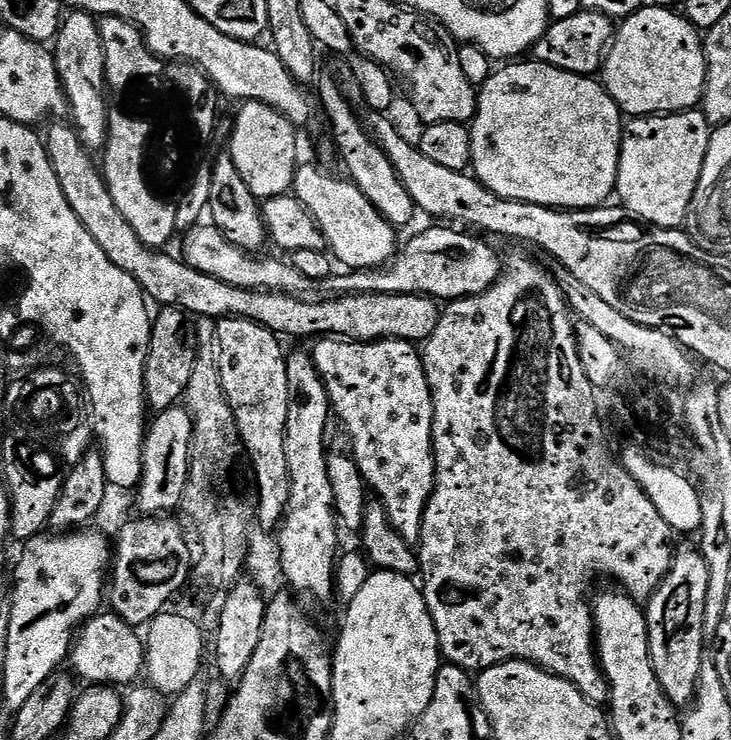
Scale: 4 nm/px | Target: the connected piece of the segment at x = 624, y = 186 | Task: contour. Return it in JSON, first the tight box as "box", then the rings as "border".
{"box":[615,110,710,229],"border":[[[689,110],[658,116],[642,116],[627,121],[620,141],[620,161],[616,175],[615,195],[620,196],[619,203],[629,217],[637,216],[645,220],[645,225],[657,228],[679,229],[686,218],[686,210],[690,206],[690,198],[694,198],[694,190],[698,186],[698,178],[702,172],[710,125],[703,111]]]}

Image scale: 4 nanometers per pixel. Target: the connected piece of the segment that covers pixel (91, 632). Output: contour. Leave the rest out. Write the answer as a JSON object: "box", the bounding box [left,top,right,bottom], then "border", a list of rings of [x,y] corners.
{"box":[68,613,143,686],"border":[[[104,613],[93,615],[79,627],[69,651],[68,664],[71,664],[71,671],[80,680],[86,680],[85,683],[107,686],[131,685],[143,673],[143,637],[139,637],[137,629],[121,621],[115,613]]]}

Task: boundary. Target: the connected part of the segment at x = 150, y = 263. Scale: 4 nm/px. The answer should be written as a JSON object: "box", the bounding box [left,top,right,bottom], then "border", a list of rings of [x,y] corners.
{"box":[43,123,441,342],"border":[[[71,123],[47,125],[48,133],[43,133],[44,149],[48,161],[54,166],[54,174],[58,174],[58,186],[62,186],[62,194],[66,194],[66,202],[70,202],[70,210],[90,230],[90,238],[102,246],[102,254],[118,266],[118,270],[126,270],[134,282],[144,292],[145,297],[153,305],[165,308],[179,308],[181,312],[192,316],[205,316],[209,322],[215,322],[226,316],[237,316],[258,322],[271,332],[284,336],[312,336],[311,338],[343,338],[348,342],[371,342],[373,340],[406,340],[423,342],[434,334],[440,321],[441,309],[431,296],[411,296],[410,294],[362,294],[361,296],[333,296],[331,300],[300,300],[296,296],[284,296],[280,292],[250,292],[245,288],[230,286],[226,282],[218,282],[218,278],[210,278],[210,274],[202,274],[184,263],[183,259],[167,256],[164,250],[147,248],[141,242],[130,224],[118,214],[118,206],[114,206],[114,198],[110,198],[110,190],[104,181],[104,173],[99,167],[92,165],[89,151],[80,141]]]}

